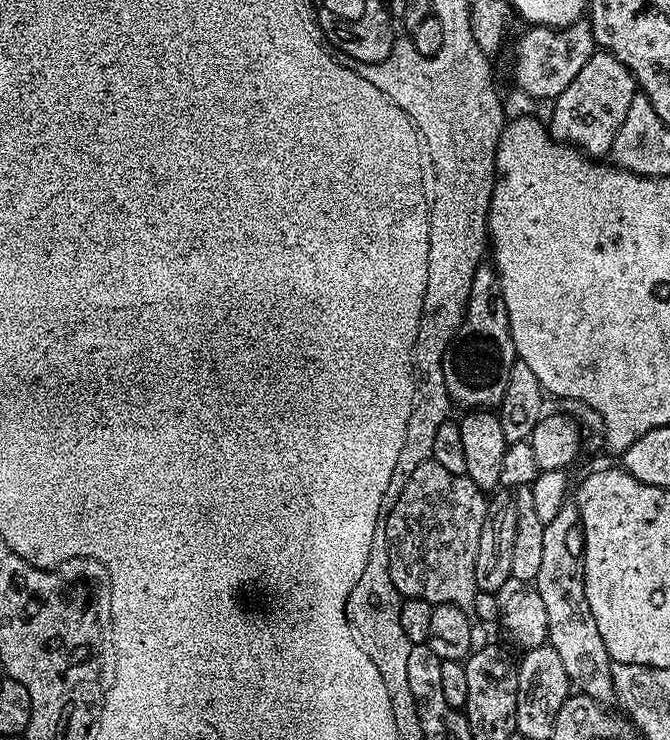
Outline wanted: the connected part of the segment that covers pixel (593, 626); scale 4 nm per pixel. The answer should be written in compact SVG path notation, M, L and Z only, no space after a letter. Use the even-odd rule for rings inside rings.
M572 502L561 503L557 508L560 509L556 517L544 525L542 566L534 581L534 589L546 606L549 623L547 643L558 650L573 689L595 700L608 702L616 694L612 681L614 662L606 650L606 642L602 642L598 622L594 622L594 614L590 611L590 602L586 602L584 528L580 525L580 509Z

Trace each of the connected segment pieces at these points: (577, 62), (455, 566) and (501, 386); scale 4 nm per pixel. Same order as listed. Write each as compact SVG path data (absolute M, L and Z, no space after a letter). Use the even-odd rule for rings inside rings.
M581 18L566 28L532 26L520 36L516 44L516 61L512 64L512 76L516 79L515 87L537 101L560 96L570 82L578 75L578 70L586 66L593 52L597 51L592 37L592 25ZM540 99L540 100L539 100Z
M433 459L422 462L418 470L414 470L406 486L400 489L398 498L391 501L386 512L390 578L401 597L424 600L433 606L453 604L467 609L472 605L478 591L474 582L474 558L478 554L478 538L482 538L482 526L487 516L488 502L485 493L474 486L471 478L450 474L450 470L438 466L438 462Z
M481 266L474 274L468 309L456 331L455 343L444 351L444 381L449 396L464 410L495 409L502 402L502 394L506 394L510 366L514 366L517 358L510 334L510 318L506 302L500 296L500 280L495 267Z

